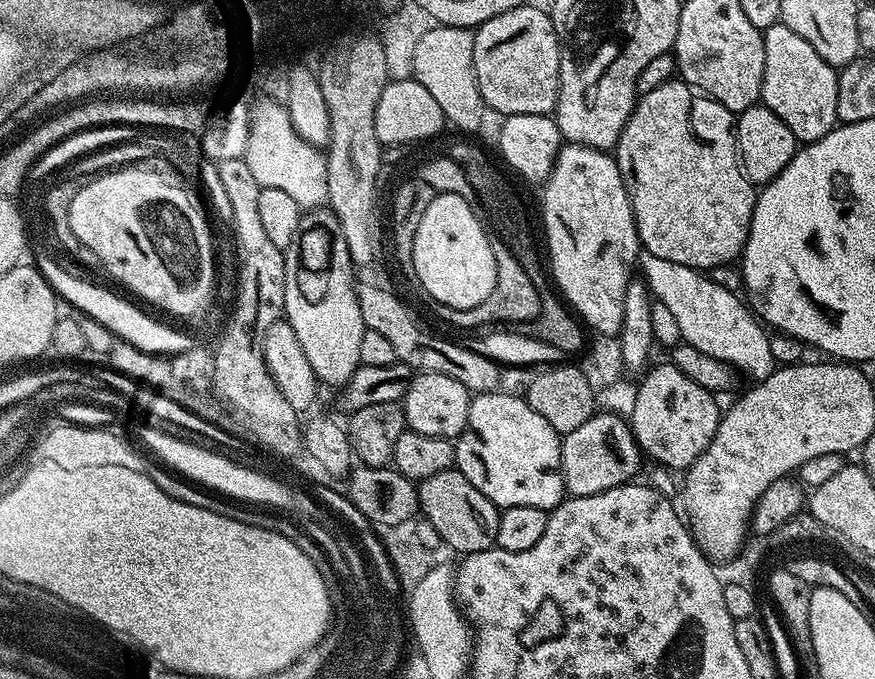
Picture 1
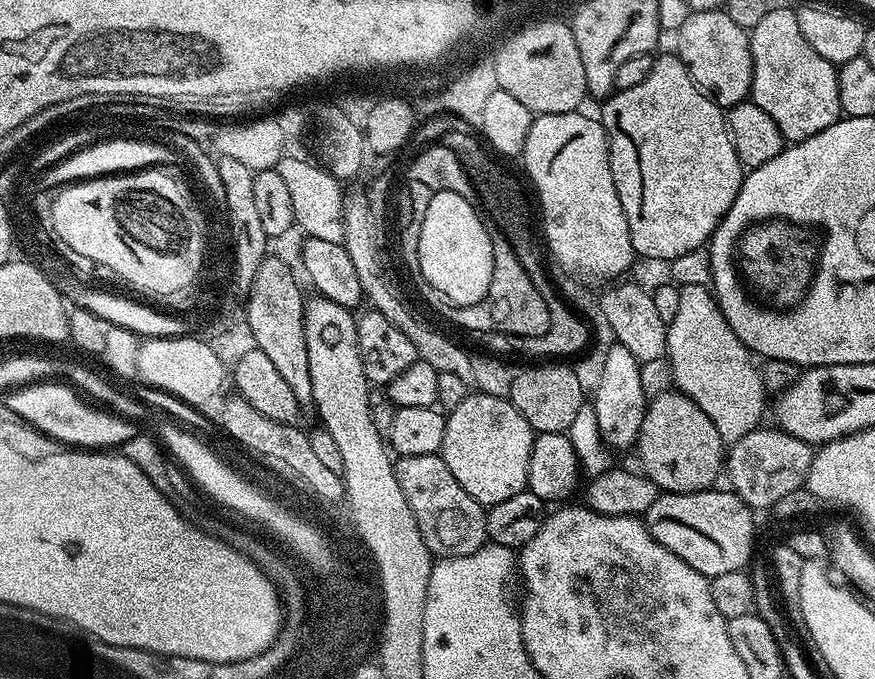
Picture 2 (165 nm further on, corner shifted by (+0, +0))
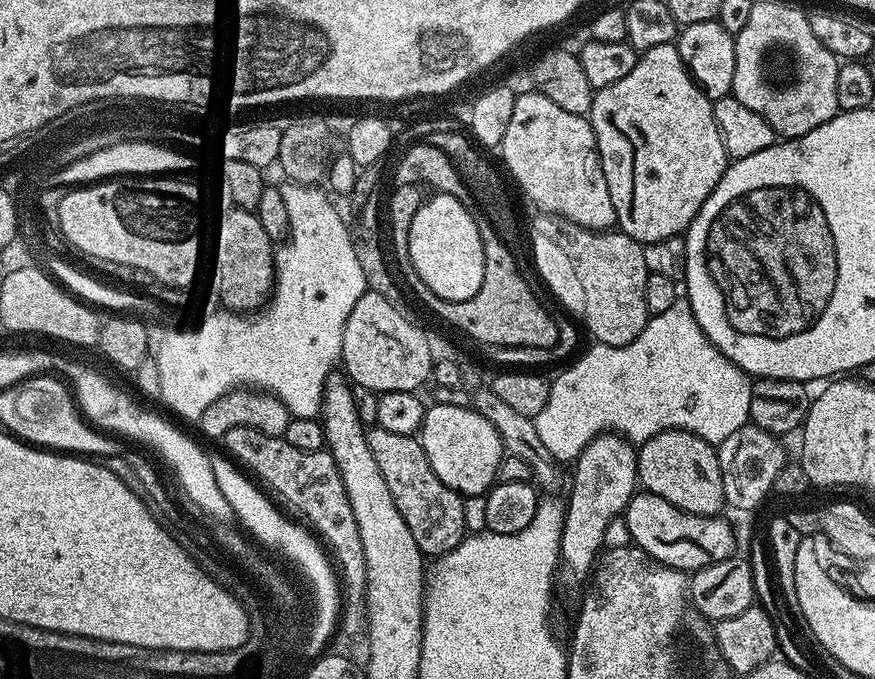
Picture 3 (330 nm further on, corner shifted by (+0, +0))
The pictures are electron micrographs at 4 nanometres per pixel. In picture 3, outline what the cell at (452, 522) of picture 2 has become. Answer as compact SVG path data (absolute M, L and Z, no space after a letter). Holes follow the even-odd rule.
M379 426L373 429L370 439L376 461L390 486L390 494L406 526L410 526L414 534L414 542L418 542L420 551L428 558L442 558L447 552L453 552L466 535L464 527L468 524L468 516L464 513L465 497L455 488L446 486L446 482L442 482L442 478L434 474L424 448L416 436L390 434L390 430Z

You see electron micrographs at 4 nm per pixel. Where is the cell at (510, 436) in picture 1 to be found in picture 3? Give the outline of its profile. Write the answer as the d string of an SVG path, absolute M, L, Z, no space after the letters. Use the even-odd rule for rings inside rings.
M439 402L433 405L425 413L425 424L420 428L418 439L434 474L465 498L483 497L497 483L500 464L506 455L498 430L475 407L463 408Z

